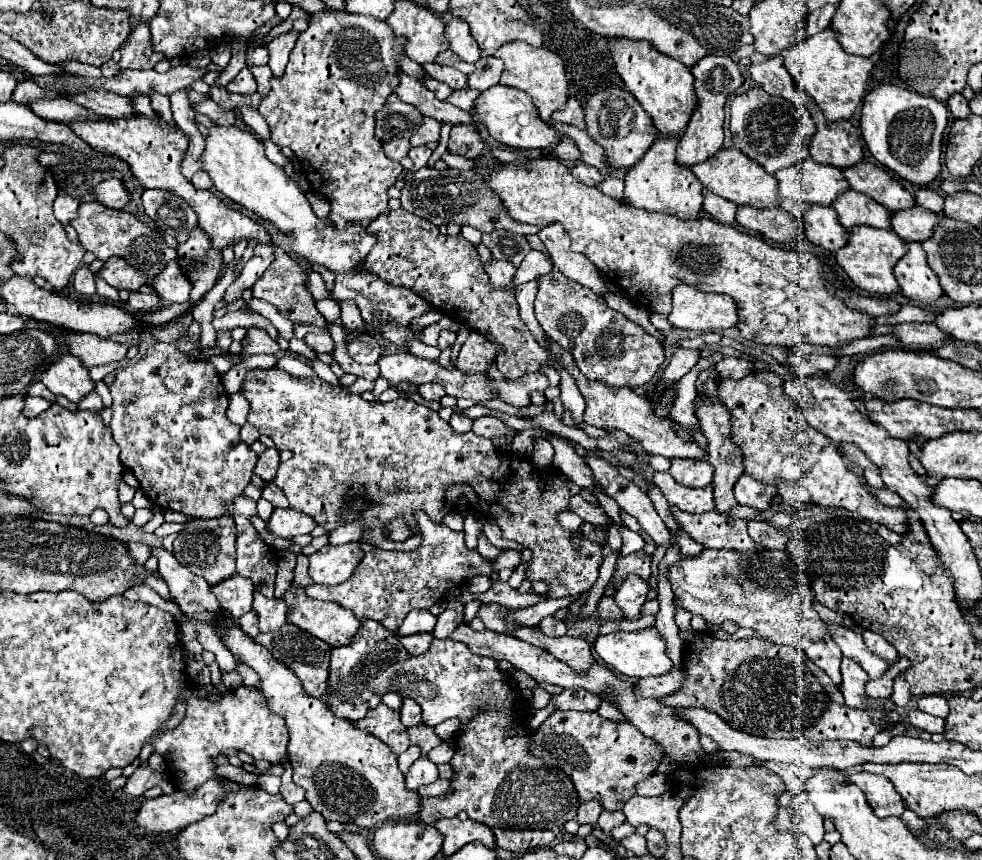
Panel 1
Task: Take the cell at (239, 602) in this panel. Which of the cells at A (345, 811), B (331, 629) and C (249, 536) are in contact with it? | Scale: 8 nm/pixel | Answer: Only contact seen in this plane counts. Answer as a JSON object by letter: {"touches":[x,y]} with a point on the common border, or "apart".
{"A":{"touches":[229,616]},"B":"apart","C":{"touches":[247,578]}}

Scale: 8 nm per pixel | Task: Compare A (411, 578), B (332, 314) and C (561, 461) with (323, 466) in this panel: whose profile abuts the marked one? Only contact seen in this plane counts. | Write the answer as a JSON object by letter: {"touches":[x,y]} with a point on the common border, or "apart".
{"A":{"touches":[418,531]},"B":"apart","C":{"touches":[560,471]}}

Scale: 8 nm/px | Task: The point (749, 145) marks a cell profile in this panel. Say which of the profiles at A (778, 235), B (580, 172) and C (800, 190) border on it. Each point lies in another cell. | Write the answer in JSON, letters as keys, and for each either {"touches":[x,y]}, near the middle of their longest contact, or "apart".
{"A":"apart","B":"apart","C":{"touches":[791,165]}}

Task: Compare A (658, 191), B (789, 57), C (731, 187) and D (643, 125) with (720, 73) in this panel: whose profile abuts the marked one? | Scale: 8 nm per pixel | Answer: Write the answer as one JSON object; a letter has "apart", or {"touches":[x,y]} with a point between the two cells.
{"A":{"touches":[675,157]},"B":"apart","C":{"touches":[706,158]},"D":"apart"}

